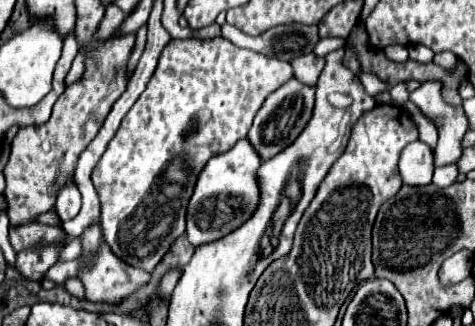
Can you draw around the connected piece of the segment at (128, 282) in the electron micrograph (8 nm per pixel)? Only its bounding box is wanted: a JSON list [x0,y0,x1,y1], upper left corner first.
[79,221,149,303]

